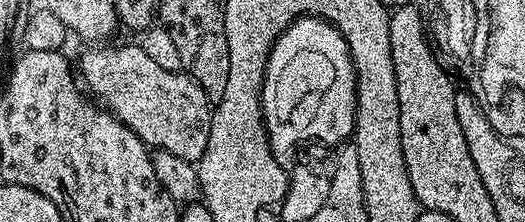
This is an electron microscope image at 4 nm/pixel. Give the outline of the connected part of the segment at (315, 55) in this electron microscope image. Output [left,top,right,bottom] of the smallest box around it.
[263,16,357,150]

